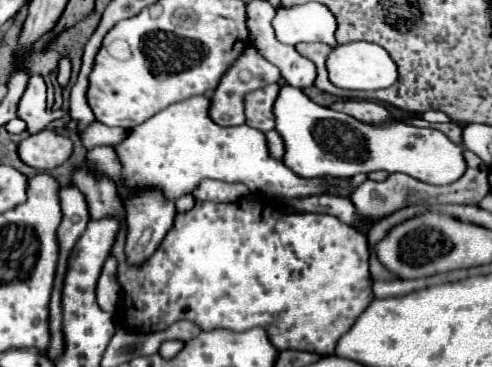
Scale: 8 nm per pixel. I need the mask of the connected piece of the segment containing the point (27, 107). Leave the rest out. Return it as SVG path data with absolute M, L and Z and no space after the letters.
M33 75L27 83L25 95L17 105L17 117L27 123L27 129L33 129L33 133L39 133L45 129L53 115L45 109L45 81L39 75Z

